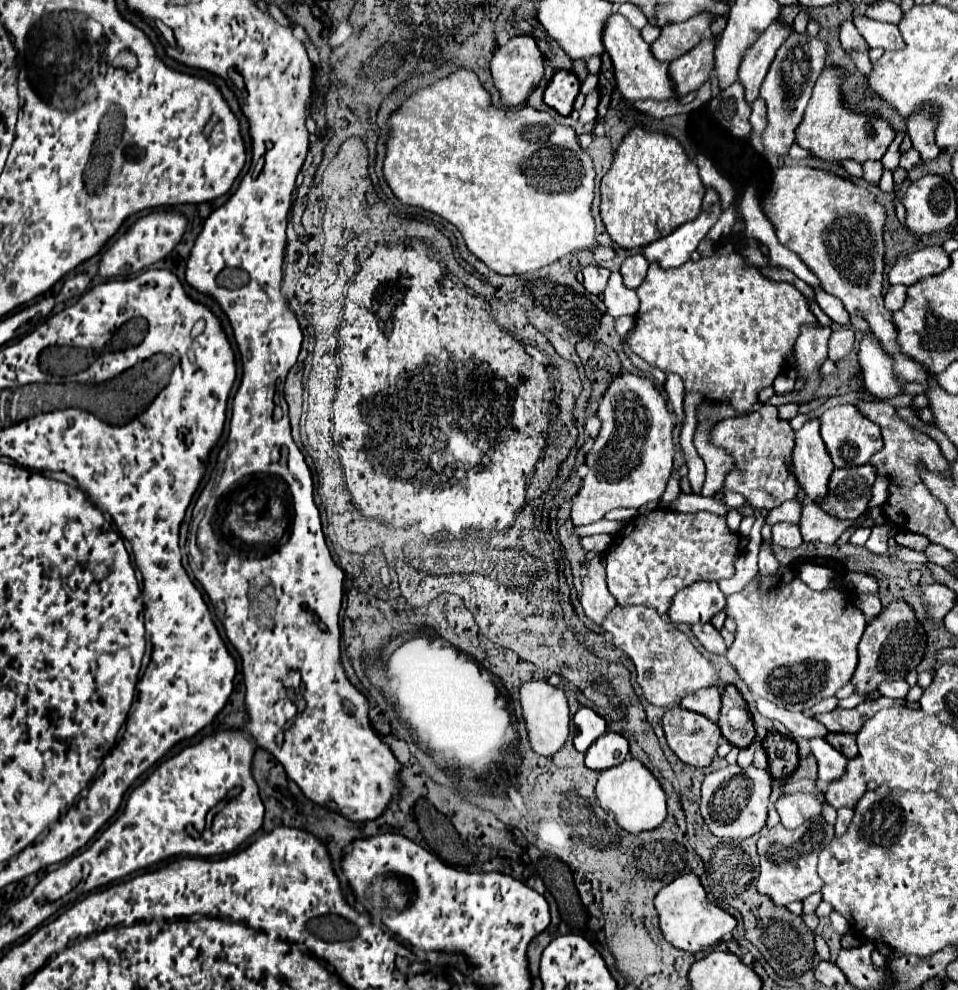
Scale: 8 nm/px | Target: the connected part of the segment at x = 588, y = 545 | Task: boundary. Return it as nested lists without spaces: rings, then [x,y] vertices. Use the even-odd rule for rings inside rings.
[[[598,534],[598,536],[584,536],[582,544],[586,550],[592,550],[600,556],[604,556],[604,550],[608,550],[608,546],[612,544],[612,536],[610,534]]]

